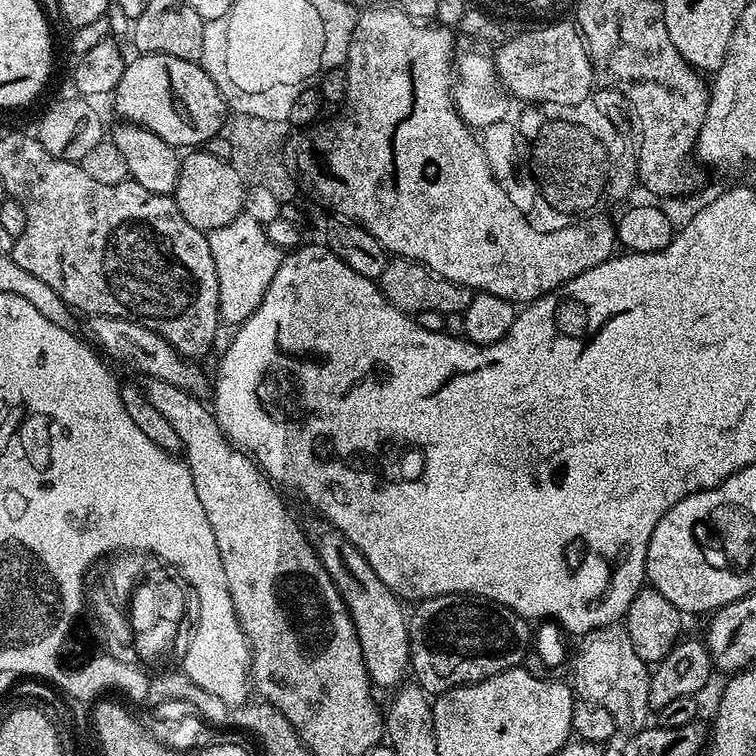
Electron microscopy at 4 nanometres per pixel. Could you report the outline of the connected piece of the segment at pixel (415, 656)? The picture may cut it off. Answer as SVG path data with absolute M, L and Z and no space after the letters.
M451 592L441 596L429 596L421 599L416 613L411 613L408 620L408 642L411 652L410 668L416 671L415 683L423 688L425 693L439 694L461 684L477 684L499 672L507 672L510 668L523 665L524 655L530 652L529 621L505 604L493 600L469 598L462 592Z

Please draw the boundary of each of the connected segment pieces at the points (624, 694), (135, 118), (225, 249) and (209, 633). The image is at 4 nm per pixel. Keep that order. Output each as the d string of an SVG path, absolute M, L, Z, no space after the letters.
M619 623L609 624L607 628L595 628L593 632L583 633L579 640L580 645L576 648L575 695L589 705L608 710L621 733L642 731L649 723L650 716L647 702L650 668L645 660L634 654L627 628Z
M145 52L135 58L137 60L129 59L125 63L114 93L116 108L125 121L141 124L180 150L204 146L219 133L230 109L203 66L195 60L157 52Z
M239 215L228 224L207 233L214 270L218 274L220 318L226 325L239 326L251 318L264 300L282 259L282 249L272 241L269 229L254 218Z
M199 588L196 593L198 598L198 614L196 625L190 638L190 646L186 650L182 661L183 675L193 680L202 690L219 700L221 705L240 706L249 699L250 680L247 675L236 676L228 680L228 664L234 667L245 667L247 641L240 624L236 621L236 611L232 606L232 599L228 588Z

